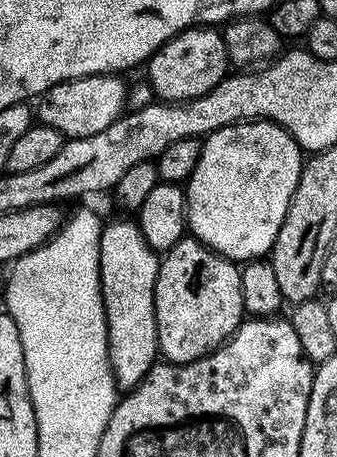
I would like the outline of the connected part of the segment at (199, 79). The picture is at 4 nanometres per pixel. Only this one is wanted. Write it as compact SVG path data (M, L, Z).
M192 27L183 30L176 37L170 37L166 43L159 48L150 61L146 62L147 81L151 89L156 93L158 100L163 103L178 103L181 101L192 101L217 87L223 78L228 76L231 60L225 51L225 39L222 32L215 27Z

